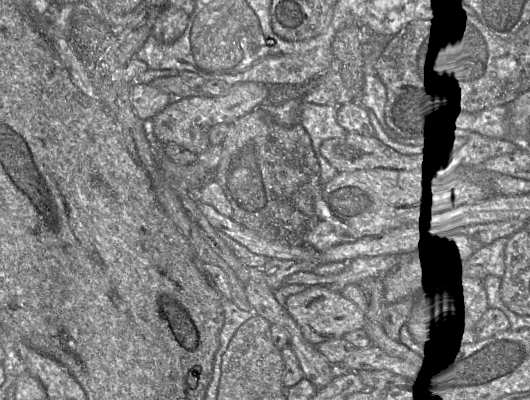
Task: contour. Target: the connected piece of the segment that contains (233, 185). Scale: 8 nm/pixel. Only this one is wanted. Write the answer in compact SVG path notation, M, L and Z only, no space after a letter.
M258 107L229 124L223 140L222 155L215 170L215 181L223 189L232 206L231 218L267 240L289 246L303 246L306 237L319 222L315 201L320 197L320 165L311 138L300 122L284 127L277 124L267 111Z

